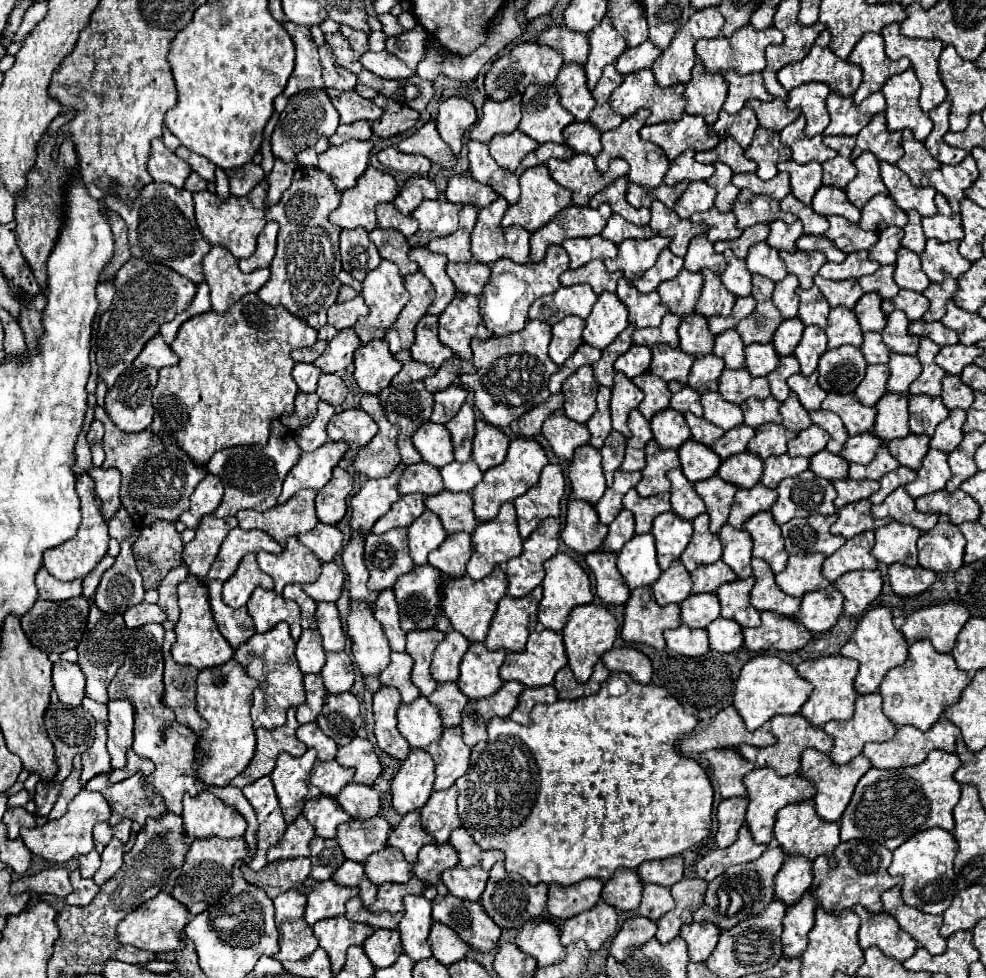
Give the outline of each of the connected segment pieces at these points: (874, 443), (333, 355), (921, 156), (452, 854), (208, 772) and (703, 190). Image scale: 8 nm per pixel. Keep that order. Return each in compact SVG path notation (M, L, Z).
M862 432L862 434L856 434L856 436L852 436L852 438L846 440L846 446L842 450L842 456L848 462L868 464L870 460L874 460L876 450L880 446L882 446L882 442L872 432Z
M352 328L340 330L326 346L324 354L318 356L318 360L314 360L314 366L318 366L324 374L334 374L340 370L346 370L352 364L354 352L362 346L360 338L356 336L356 332Z
M904 130L902 132L902 144L904 144L904 156L896 162L896 166L908 174L910 182L914 186L920 186L920 178L930 172L930 170L936 170L940 166L938 160L934 160L928 150L924 148L922 142L914 140L912 132L910 130Z
M428 844L418 852L418 860L414 864L412 874L426 880L432 886L442 884L440 876L444 870L454 868L458 864L458 854L450 844Z
M234 660L218 666L218 668L208 668L198 674L196 680L196 710L198 714L208 722L208 728L202 732L202 738L198 740L198 748L202 750L202 762L198 764L198 778L206 784L212 786L228 786L234 776L238 776L248 762L254 756L256 750L256 738L254 738L254 728L252 728L252 718L250 718L250 706L252 706L252 690L258 686L254 678L250 678L244 668L234 664Z
M690 182L674 210L680 218L690 218L694 212L710 210L714 206L714 196L714 188L710 188L706 182Z

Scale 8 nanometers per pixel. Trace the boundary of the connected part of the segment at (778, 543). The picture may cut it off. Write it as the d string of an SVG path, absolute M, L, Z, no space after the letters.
M760 512L744 524L744 530L750 532L754 540L752 556L762 558L770 564L774 574L786 568L788 554L784 550L784 540L780 534L780 526L774 522L772 512Z

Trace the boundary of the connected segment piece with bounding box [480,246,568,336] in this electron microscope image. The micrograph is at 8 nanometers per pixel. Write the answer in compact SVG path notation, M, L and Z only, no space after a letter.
M550 246L544 260L538 264L516 264L512 260L498 260L492 266L490 282L484 286L480 294L480 312L486 328L494 336L510 336L514 332L520 332L526 326L528 310L532 302L540 296L556 292L560 286L558 276L568 270L568 254L562 246Z

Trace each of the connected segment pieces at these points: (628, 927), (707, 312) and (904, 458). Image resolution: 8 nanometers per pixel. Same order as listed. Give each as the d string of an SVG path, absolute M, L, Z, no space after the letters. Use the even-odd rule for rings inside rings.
M636 916L636 918L628 918L620 932L614 936L612 944L610 944L610 954L618 960L624 962L628 956L632 956L642 944L646 944L650 938L654 938L656 934L656 924L646 920L644 916Z
M704 270L704 286L700 300L696 304L696 314L710 318L710 316L730 316L734 306L734 296L724 288L720 276L710 270Z
M908 434L906 438L890 440L890 442L886 444L886 448L888 448L888 452L890 452L902 466L908 466L910 470L916 472L916 470L920 468L922 458L924 458L926 452L928 452L928 442L930 442L928 436Z

